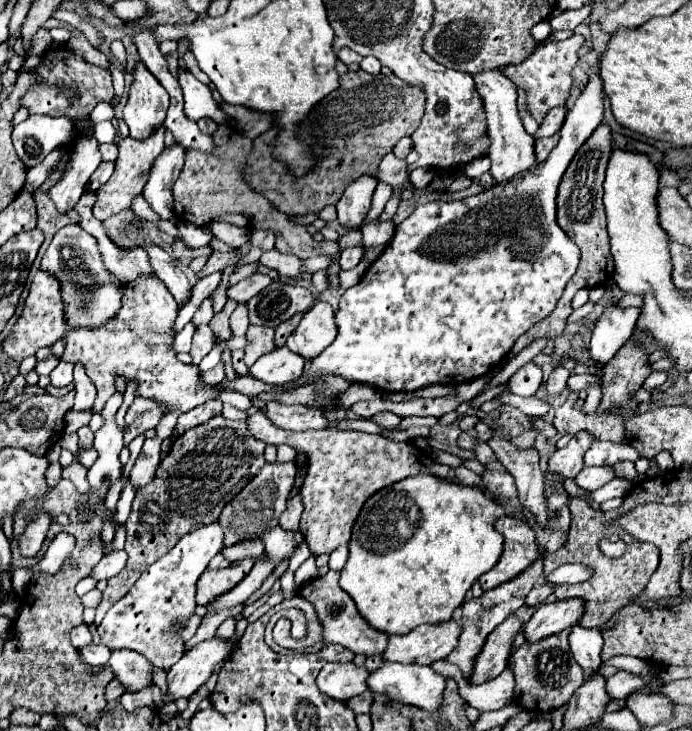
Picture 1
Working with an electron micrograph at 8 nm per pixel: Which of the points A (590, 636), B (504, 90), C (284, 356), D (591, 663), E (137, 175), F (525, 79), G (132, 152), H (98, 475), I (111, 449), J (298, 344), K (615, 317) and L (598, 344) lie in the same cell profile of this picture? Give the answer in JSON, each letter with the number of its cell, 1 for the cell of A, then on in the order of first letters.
{"A":1,"B":2,"C":3,"D":1,"E":4,"F":5,"G":4,"H":6,"I":6,"J":7,"K":8,"L":8}

